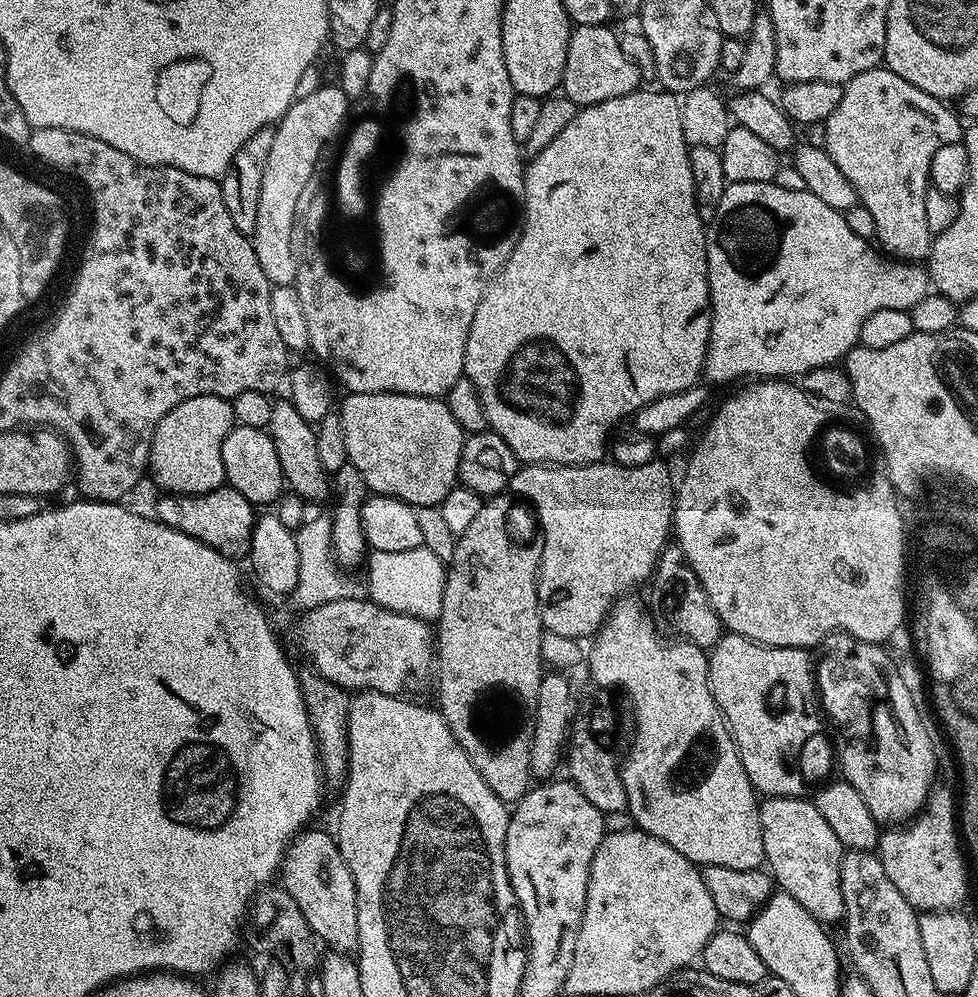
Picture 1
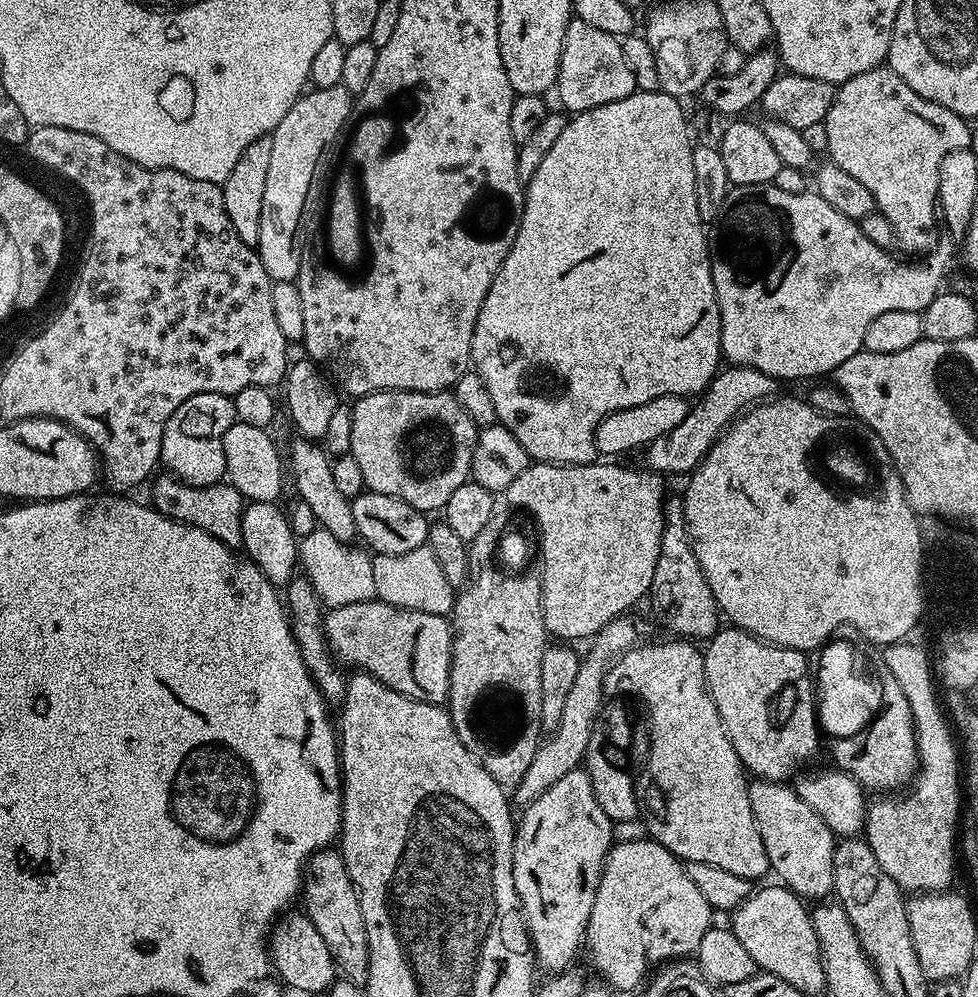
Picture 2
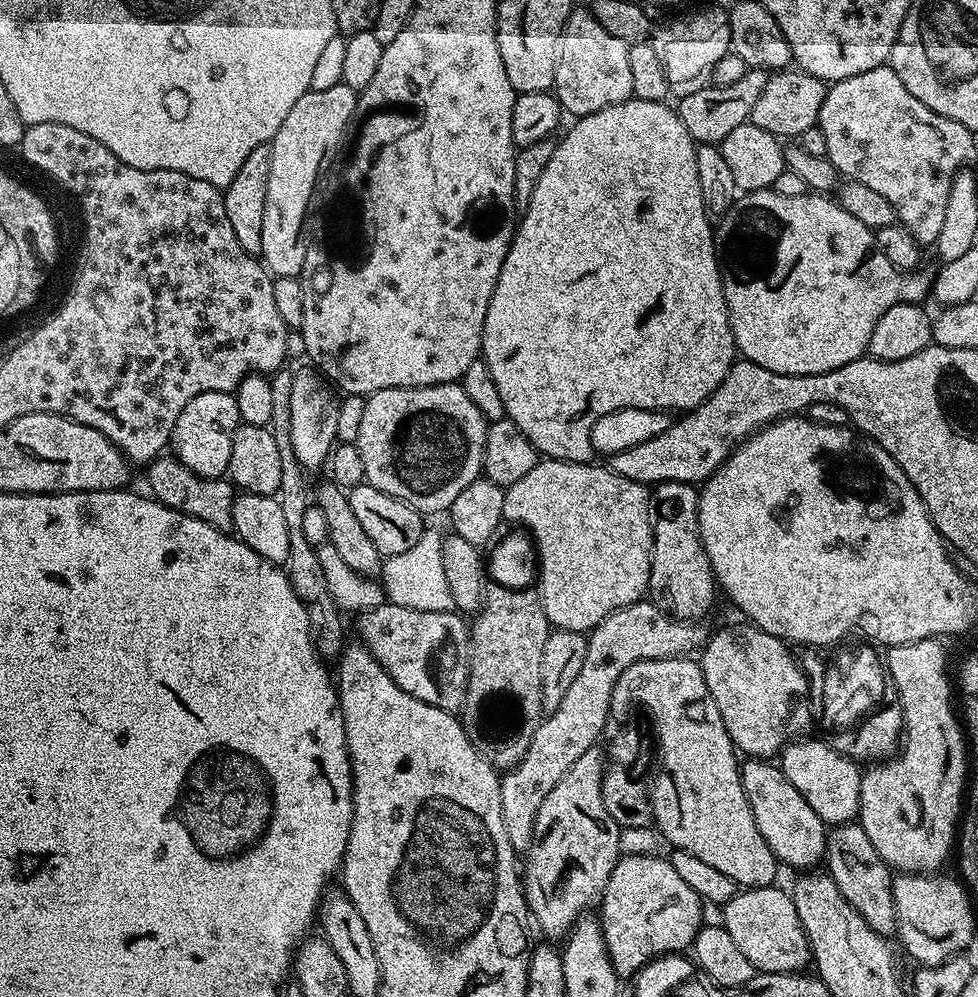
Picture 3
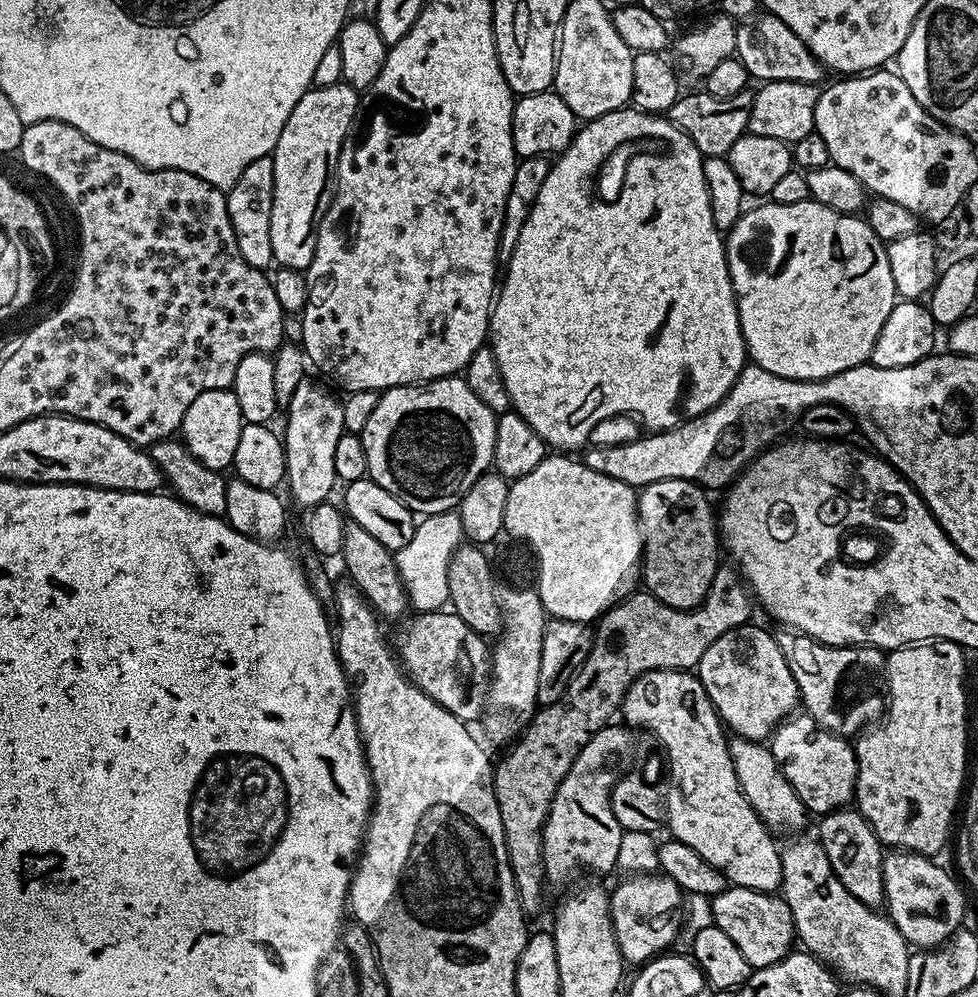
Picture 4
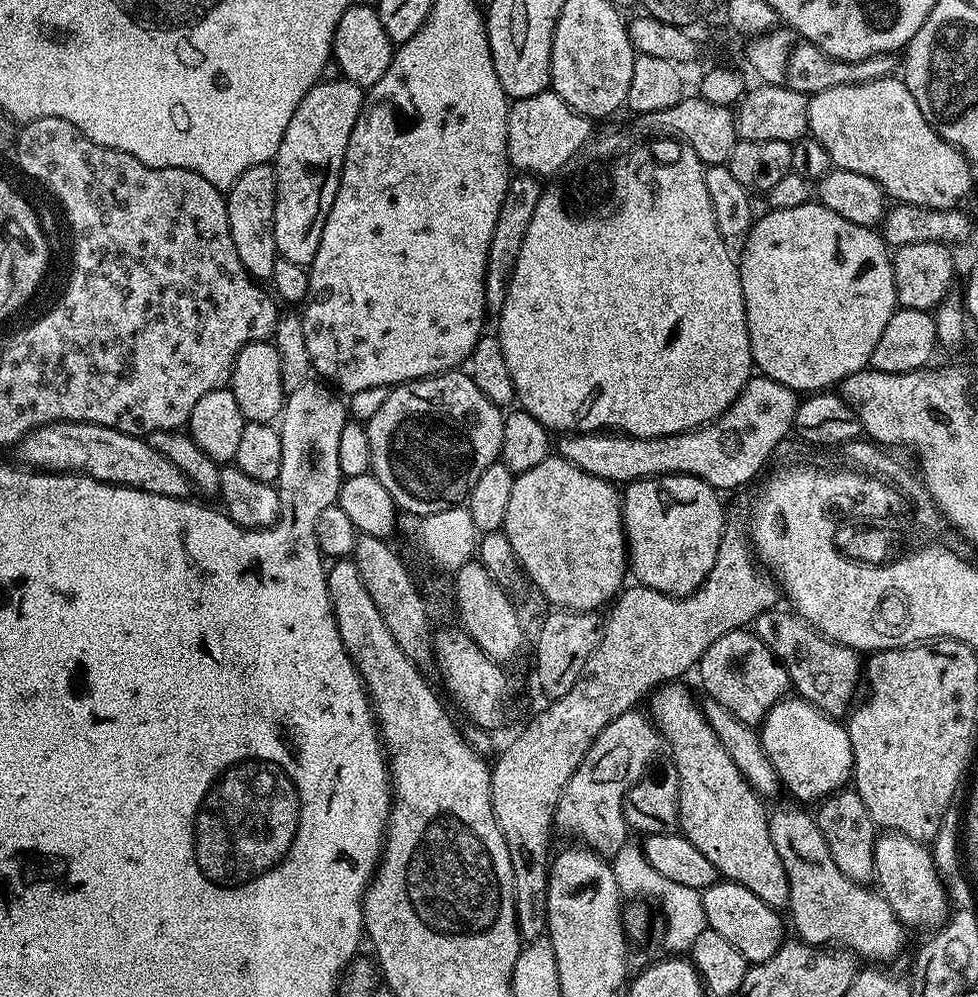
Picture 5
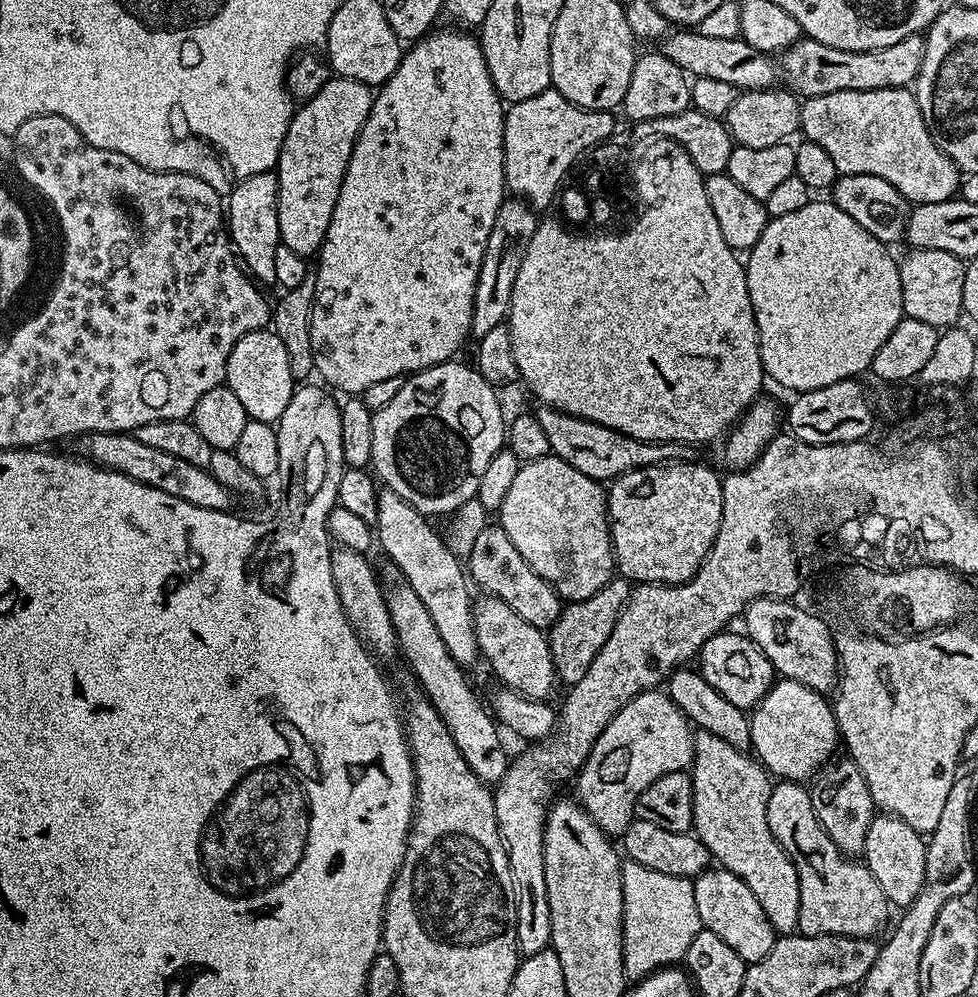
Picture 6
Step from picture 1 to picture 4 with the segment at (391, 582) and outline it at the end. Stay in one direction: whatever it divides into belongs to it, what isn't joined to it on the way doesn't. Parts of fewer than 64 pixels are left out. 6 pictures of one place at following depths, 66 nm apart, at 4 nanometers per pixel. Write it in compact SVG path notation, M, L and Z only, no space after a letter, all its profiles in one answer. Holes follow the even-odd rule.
M459 511L439 512L424 516L414 530L414 538L394 553L402 586L408 595L408 603L416 612L439 612L448 604L450 594L450 558L465 539Z

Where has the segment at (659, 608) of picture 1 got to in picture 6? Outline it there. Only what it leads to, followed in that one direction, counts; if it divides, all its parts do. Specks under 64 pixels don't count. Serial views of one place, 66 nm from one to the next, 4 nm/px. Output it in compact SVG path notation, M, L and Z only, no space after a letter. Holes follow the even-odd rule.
M665 462L649 468L635 468L622 474L617 480L607 485L608 493L608 529L612 535L612 555L616 558L616 572L623 579L636 584L685 584L702 566L706 554L712 548L718 534L718 526L722 522L722 483L721 473L707 468L704 464L680 464L681 462Z

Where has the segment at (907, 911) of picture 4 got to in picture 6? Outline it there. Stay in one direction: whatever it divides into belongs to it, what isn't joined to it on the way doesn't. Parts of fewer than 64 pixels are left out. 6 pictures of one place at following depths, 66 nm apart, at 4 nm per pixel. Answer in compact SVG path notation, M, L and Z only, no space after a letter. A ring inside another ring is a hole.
M877 814L872 817L870 830L866 830L866 846L862 853L863 863L867 864L870 874L882 886L889 905L903 910L916 901L926 878L926 840L921 833L914 831L902 818Z

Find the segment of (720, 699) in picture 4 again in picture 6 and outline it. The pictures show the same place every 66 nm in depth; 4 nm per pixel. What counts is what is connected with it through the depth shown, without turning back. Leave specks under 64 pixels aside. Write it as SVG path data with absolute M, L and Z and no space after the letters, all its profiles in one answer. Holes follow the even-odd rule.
M725 630L714 634L706 646L702 646L698 657L698 671L701 676L722 694L722 698L734 702L734 706L745 710L756 707L756 703L762 699L772 688L774 683L774 669L772 663L762 654L759 646L752 641L743 631Z

